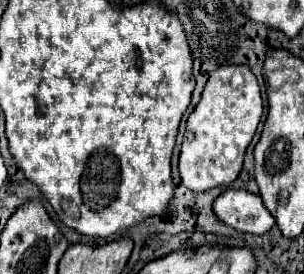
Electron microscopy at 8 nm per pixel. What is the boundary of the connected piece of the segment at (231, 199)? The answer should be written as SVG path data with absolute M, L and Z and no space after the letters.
M226 189L214 201L214 213L222 223L240 233L264 235L274 225L274 215L266 211L262 199L242 189Z

